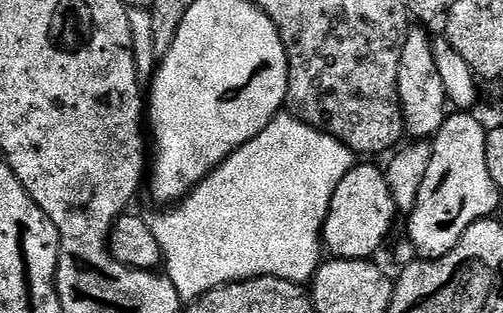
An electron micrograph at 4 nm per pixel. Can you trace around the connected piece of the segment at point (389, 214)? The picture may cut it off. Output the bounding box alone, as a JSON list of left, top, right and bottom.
[323,161,397,259]

